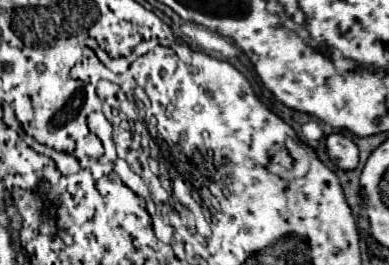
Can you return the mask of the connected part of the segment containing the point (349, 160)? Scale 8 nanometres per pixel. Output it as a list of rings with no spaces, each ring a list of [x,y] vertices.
[[[339,132],[327,136],[327,152],[335,160],[335,164],[343,170],[353,170],[359,164],[357,144]]]

